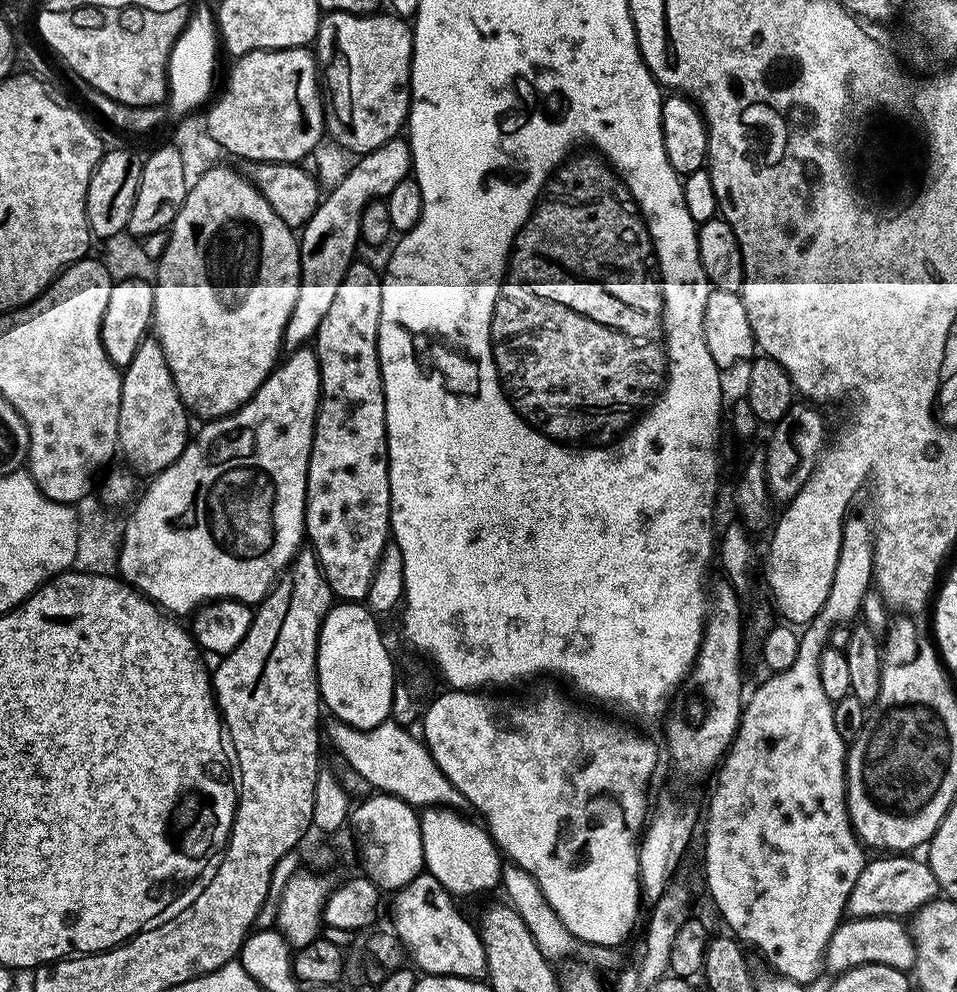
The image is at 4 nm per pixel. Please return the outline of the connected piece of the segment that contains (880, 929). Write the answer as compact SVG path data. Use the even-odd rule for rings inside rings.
M875 916L874 918L848 918L845 919L836 928L835 934L830 938L828 948L824 951L824 959L829 969L833 968L833 973L839 974L846 971L847 968L856 968L860 964L885 964L886 966L894 966L905 970L911 969L916 962L916 946L913 940L913 933L910 931L909 925L903 919L894 916Z

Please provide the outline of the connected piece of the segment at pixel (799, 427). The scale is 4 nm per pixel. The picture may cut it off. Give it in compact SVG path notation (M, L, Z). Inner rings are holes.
M808 402L793 403L791 410L776 424L771 425L772 437L766 442L765 478L773 501L793 500L806 486L810 474L820 463L820 457L830 436L830 428L824 425L824 416L819 407Z

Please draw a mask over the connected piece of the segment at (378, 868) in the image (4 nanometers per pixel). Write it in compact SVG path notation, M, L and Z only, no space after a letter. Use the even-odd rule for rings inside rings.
M381 792L372 795L365 797L357 808L355 805L350 818L358 838L361 871L381 891L397 892L424 870L419 813L396 796Z

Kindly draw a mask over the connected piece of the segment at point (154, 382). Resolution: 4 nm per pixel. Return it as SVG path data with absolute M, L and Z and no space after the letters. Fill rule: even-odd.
M145 338L138 346L138 354L122 369L120 377L122 398L118 410L119 451L140 472L155 474L170 466L188 445L188 419L190 413L185 408L174 386L174 374L170 374L170 362L155 338Z

